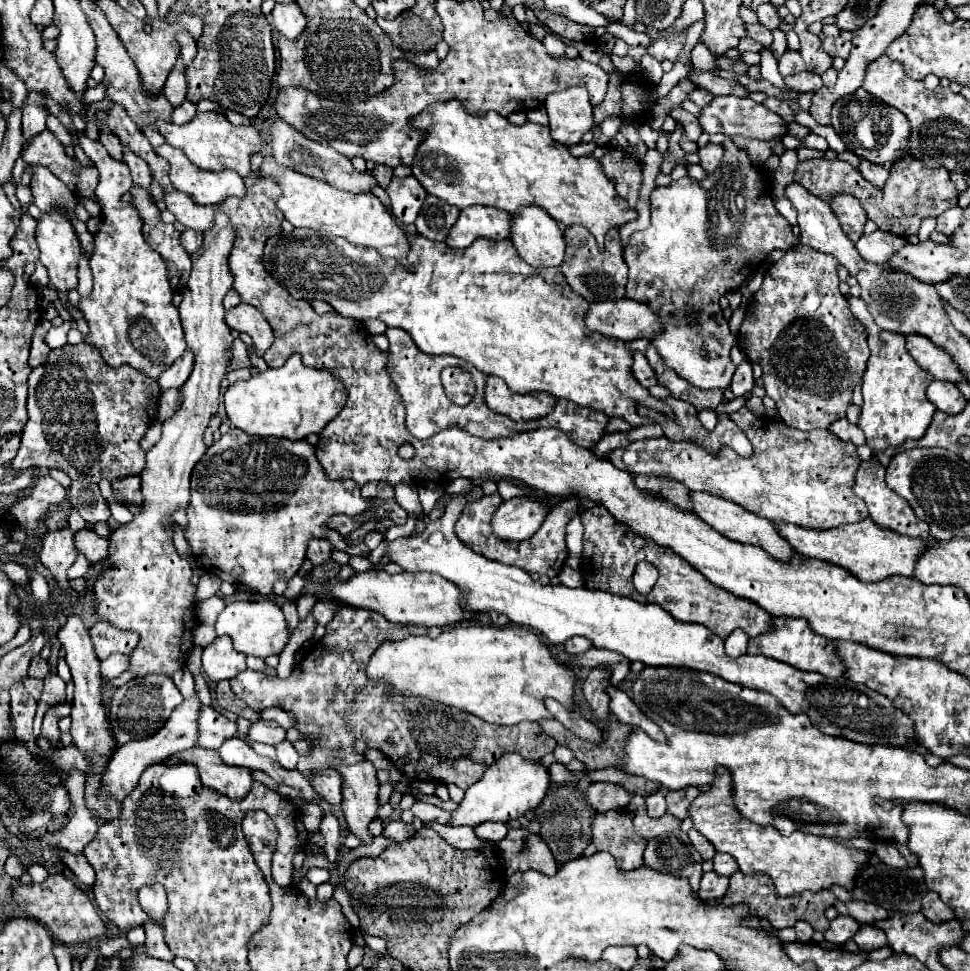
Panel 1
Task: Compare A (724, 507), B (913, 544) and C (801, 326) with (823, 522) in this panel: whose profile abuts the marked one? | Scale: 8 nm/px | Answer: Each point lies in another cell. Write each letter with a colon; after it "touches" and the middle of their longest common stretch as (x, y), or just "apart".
A: touches (735, 503)
B: touches (820, 528)
C: touches (800, 429)

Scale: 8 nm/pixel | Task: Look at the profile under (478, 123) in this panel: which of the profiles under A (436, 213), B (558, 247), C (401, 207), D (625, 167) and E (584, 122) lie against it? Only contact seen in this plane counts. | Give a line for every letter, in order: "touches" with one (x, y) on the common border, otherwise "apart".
A: touches (445, 201)
B: touches (540, 208)
C: touches (420, 183)
D: touches (615, 187)
E: touches (555, 139)

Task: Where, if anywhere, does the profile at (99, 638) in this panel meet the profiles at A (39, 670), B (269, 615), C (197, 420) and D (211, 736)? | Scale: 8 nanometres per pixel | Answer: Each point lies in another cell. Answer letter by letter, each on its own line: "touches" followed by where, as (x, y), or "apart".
A: apart
B: apart
C: touches (124, 629)
D: apart

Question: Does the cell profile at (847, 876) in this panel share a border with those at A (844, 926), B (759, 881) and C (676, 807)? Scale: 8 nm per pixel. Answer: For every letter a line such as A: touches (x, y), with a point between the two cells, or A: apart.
A: apart
B: touches (774, 885)
C: touches (691, 802)

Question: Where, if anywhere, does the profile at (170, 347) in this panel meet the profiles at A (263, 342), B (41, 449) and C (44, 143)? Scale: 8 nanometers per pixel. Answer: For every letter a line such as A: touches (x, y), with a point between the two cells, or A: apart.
A: apart
B: touches (119, 365)
C: touches (97, 180)

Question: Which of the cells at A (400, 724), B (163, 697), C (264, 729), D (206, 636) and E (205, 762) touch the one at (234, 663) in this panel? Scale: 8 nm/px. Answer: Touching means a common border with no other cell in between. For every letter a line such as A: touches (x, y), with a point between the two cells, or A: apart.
A: touches (238, 673)
B: apart
C: apart
D: touches (211, 642)
E: apart

